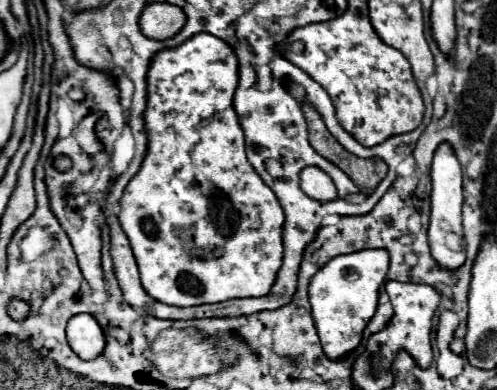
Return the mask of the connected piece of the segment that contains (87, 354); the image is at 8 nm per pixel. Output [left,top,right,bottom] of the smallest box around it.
[66,315,106,359]

